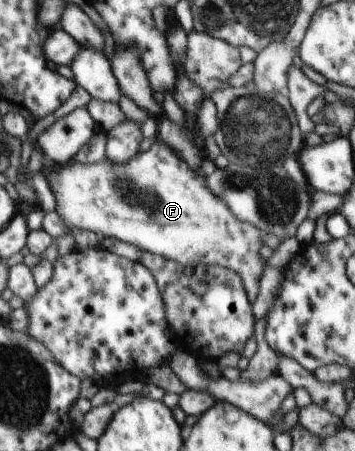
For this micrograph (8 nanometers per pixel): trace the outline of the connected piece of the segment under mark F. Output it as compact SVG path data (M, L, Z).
M157 140L155 143L148 149L142 152L137 152L127 163L116 164L111 160L104 158L100 162L86 164L78 162L77 160L69 160L63 164L57 164L56 168L50 170L45 168L44 165L41 169L42 174L45 176L53 195L57 201L56 211L63 219L64 222L68 225L70 231L65 234L63 237L55 238L54 241L58 241L59 255L60 258L62 255L65 255L73 249L73 230L76 229L89 229L93 231L99 237L115 237L119 241L125 241L139 247L143 252L149 252L153 255L164 257L168 260L176 261L179 265L206 265L206 266L221 266L235 273L239 274L239 277L242 279L245 291L248 295L248 300L253 303L258 298L258 293L260 292L260 277L264 272L264 259L259 254L261 247L263 247L263 242L261 242L261 236L266 234L261 231L258 227L255 227L251 222L241 221L238 217L235 217L235 214L232 212L232 209L226 204L224 199L221 199L221 196L215 195L210 190L210 187L207 187L206 179L204 175L200 172L192 170L190 165L183 161L177 153L175 153L163 140Z

